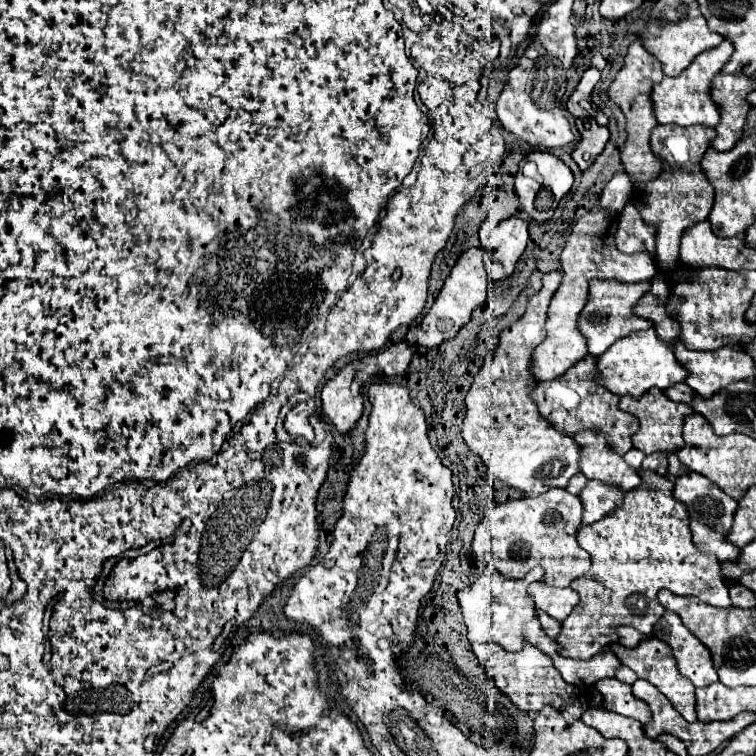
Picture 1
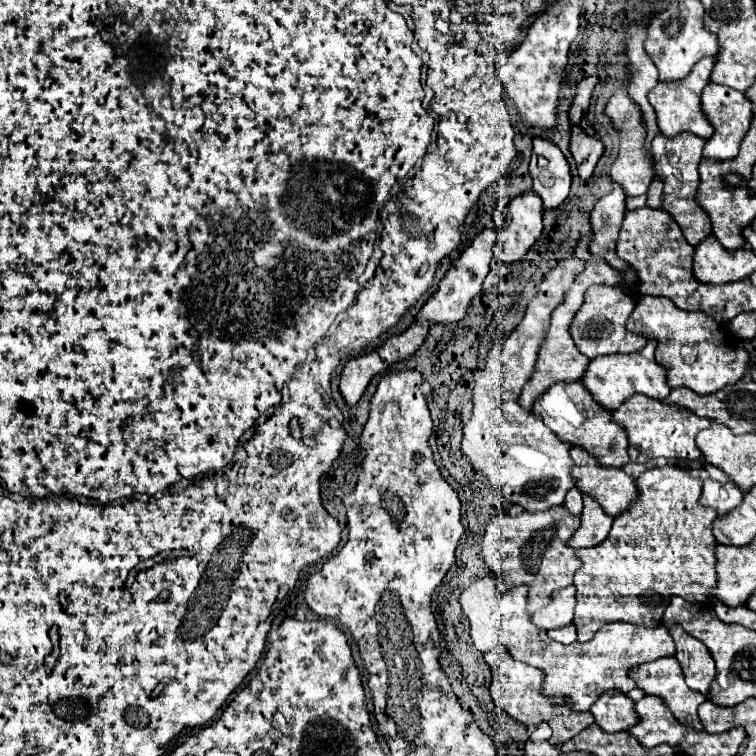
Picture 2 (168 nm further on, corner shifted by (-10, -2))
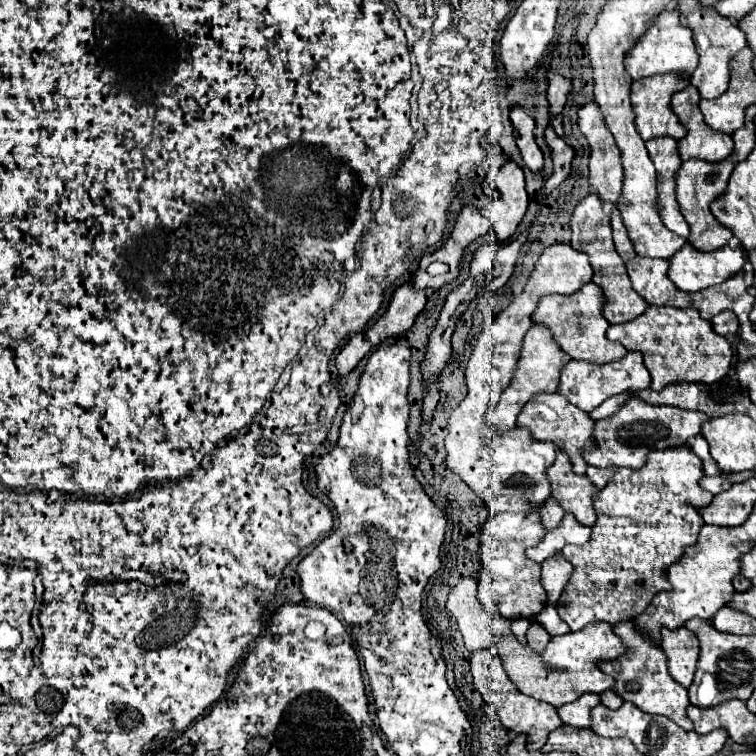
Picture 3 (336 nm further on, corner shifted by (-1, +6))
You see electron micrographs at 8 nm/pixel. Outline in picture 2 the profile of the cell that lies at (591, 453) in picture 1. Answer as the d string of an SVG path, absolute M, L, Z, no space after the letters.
M578 447L570 449L570 457L574 461L572 479L576 481L576 487L584 495L596 499L604 513L616 517L638 497L634 479L622 469L600 467L592 455Z

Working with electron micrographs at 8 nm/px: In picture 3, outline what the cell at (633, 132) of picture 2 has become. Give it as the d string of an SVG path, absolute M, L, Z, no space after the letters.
M591 101L579 109L579 129L589 139L589 145L591 145L589 181L591 181L593 191L597 191L603 201L617 203L617 199L621 197L621 191L623 191L623 159L621 159L621 151L615 143L615 137L603 119L603 113L601 113L601 107L597 101Z

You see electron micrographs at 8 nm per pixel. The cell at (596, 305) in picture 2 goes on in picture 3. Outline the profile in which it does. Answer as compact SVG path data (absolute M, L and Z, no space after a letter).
M589 281L577 293L543 297L537 313L533 315L533 321L547 325L551 329L555 341L559 343L559 347L573 359L585 359L585 361L593 361L593 363L609 363L609 361L621 359L627 353L627 349L615 341L609 341L605 335L609 329L609 323L603 317L605 303L607 303L607 297L599 289L599 285Z

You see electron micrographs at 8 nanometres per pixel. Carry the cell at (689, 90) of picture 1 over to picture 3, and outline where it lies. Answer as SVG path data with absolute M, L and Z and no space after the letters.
M667 73L667 75L655 75L655 77L643 77L643 79L637 79L633 85L631 85L631 103L633 103L633 109L635 109L635 121L637 121L637 129L639 129L639 135L649 141L653 137L663 137L663 135L669 135L669 137L675 137L675 139L683 139L687 135L687 127L679 121L679 117L673 113L671 109L671 97L685 89L691 81L691 75L683 75L683 73Z

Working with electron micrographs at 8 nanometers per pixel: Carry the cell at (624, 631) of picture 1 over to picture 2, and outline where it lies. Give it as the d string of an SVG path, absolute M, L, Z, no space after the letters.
M494 575L478 579L460 595L462 611L470 621L474 647L480 653L488 653L494 647L506 647L514 659L542 669L546 673L542 691L552 703L566 703L574 711L588 711L604 691L616 689L628 693L634 689L634 681L628 677L630 667L674 655L674 641L664 625L638 627L630 623L608 623L586 643L556 643L544 629L532 625L530 615L526 613L526 601L524 587L514 589L512 595L504 597L498 591Z

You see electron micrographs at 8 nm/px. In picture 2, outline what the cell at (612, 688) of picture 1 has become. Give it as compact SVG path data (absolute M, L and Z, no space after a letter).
M618 691L602 693L592 705L590 713L594 715L594 723L600 725L600 729L604 729L606 733L624 731L638 723L634 701Z

